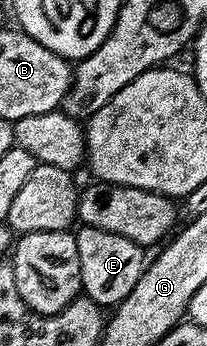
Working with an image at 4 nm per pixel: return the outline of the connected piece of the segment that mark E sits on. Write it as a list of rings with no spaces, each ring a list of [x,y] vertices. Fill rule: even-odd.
[[[79,227],[76,232],[76,250],[80,250],[80,278],[82,279],[83,293],[92,302],[100,306],[117,306],[122,303],[128,294],[132,294],[132,286],[140,282],[140,274],[145,270],[148,256],[145,256],[143,245],[132,242],[120,234],[112,234],[108,230],[99,228]]]

